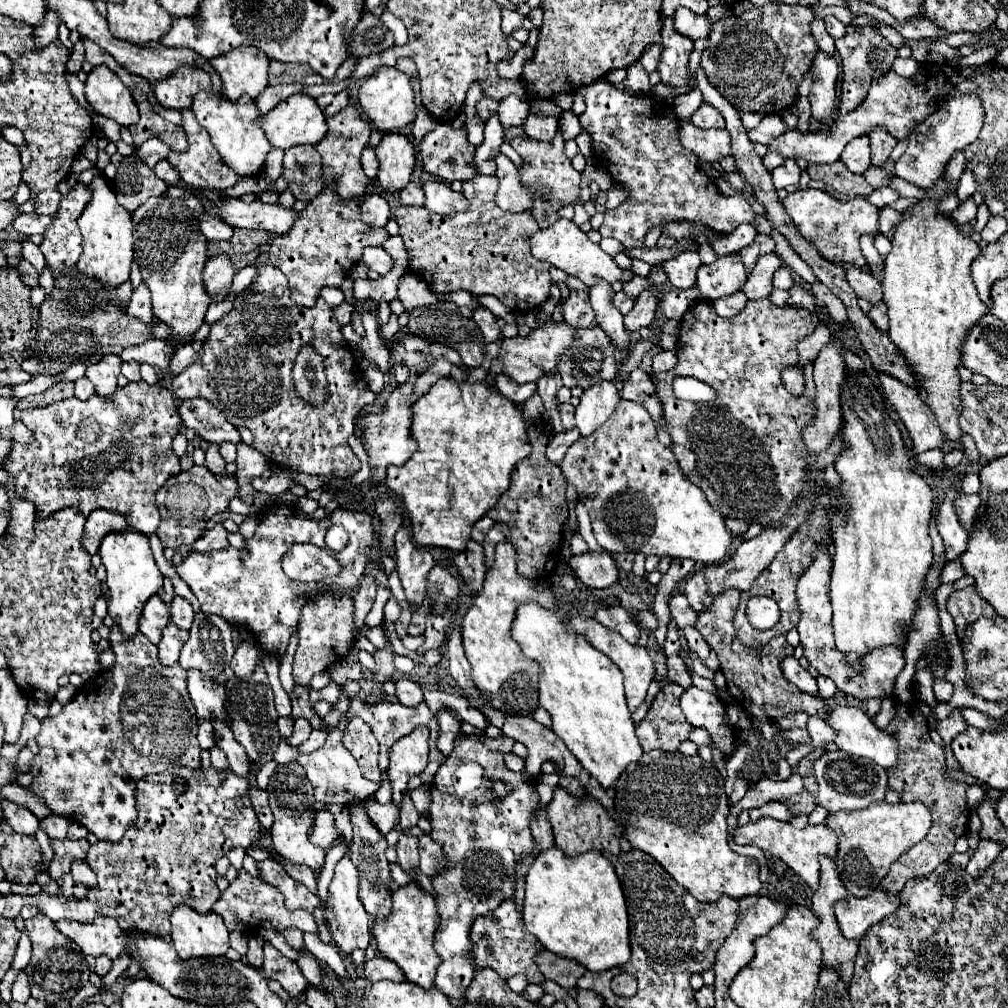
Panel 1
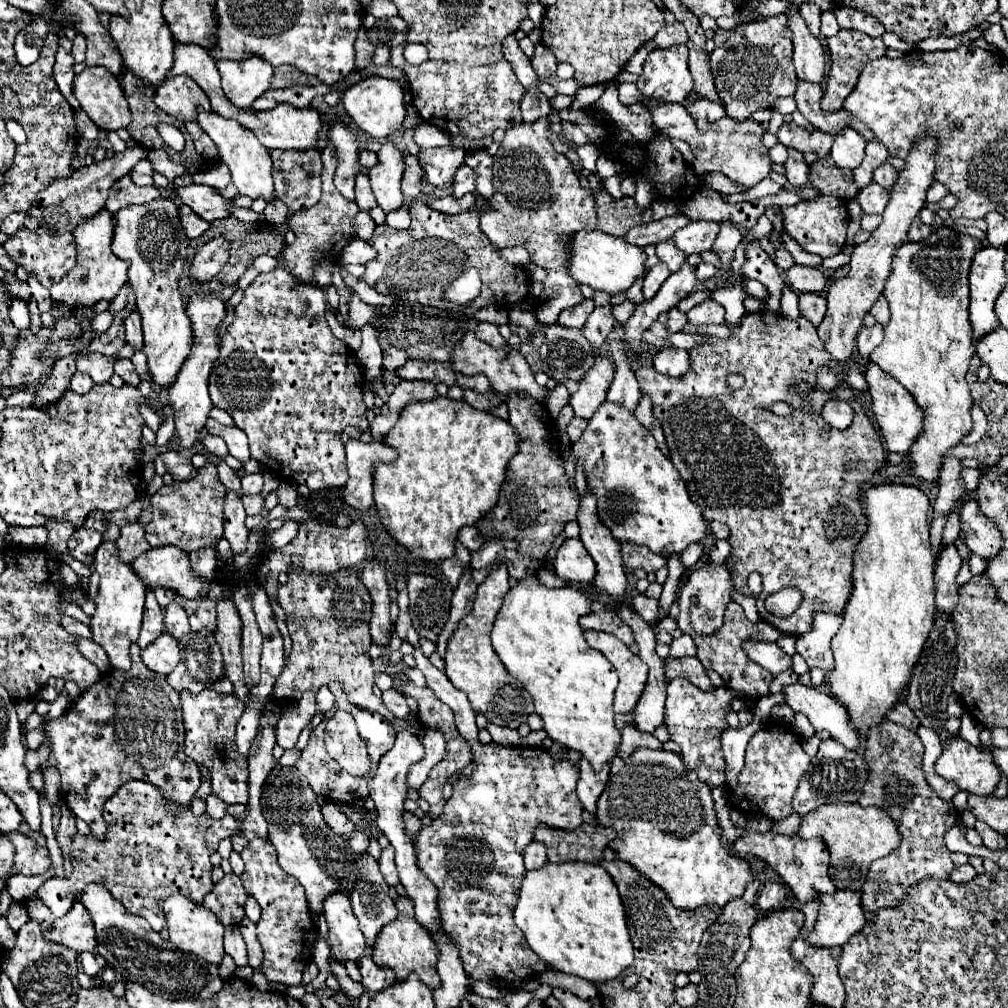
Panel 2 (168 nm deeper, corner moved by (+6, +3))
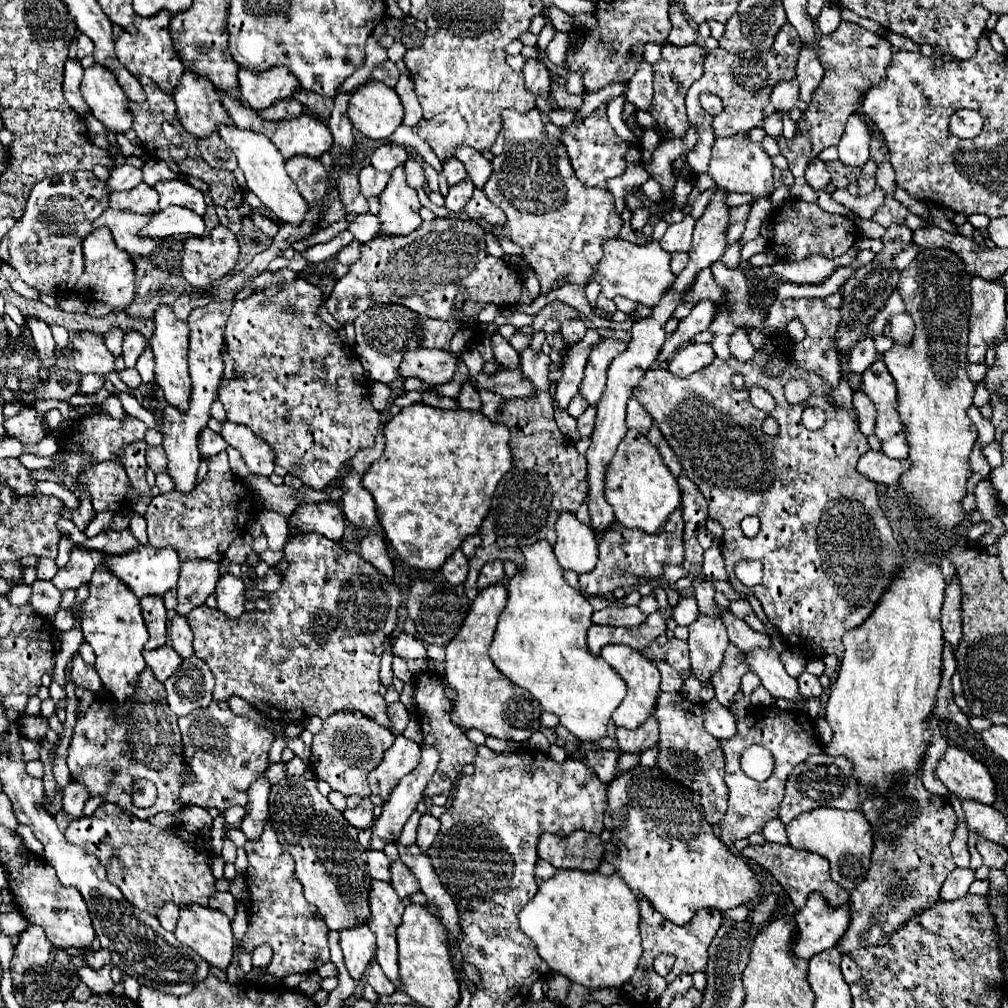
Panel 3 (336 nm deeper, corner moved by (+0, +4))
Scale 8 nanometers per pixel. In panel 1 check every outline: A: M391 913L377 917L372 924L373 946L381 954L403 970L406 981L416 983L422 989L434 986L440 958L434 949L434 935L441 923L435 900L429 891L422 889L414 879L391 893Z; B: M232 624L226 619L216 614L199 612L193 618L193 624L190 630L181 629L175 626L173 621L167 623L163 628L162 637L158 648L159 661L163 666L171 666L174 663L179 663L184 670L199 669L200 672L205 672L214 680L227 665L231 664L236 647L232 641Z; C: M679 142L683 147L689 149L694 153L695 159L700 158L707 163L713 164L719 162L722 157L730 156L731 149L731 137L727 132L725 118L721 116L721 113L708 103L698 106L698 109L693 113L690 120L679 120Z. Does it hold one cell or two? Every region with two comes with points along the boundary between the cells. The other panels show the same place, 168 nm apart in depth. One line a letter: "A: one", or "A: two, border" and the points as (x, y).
A: one
B: two, border (189, 630), (188, 637), (180, 648), (178, 662)
C: two, border (690, 119), (693, 124), (701, 128), (726, 128)

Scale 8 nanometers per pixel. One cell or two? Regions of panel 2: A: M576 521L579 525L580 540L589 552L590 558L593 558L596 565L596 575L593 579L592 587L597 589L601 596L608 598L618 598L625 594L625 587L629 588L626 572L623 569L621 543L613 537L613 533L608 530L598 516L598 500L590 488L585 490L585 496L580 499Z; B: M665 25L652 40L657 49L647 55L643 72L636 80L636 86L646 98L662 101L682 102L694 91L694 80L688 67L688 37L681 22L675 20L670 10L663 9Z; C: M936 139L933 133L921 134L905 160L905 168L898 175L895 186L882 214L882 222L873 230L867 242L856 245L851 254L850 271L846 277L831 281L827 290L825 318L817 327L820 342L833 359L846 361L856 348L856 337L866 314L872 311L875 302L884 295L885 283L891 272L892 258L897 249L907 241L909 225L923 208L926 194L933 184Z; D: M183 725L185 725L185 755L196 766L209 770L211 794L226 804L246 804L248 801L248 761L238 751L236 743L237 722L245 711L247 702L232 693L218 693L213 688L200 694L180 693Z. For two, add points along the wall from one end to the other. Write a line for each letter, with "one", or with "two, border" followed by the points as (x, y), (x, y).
A: one
B: two, border (685, 45), (675, 44), (657, 49)
C: one
D: one

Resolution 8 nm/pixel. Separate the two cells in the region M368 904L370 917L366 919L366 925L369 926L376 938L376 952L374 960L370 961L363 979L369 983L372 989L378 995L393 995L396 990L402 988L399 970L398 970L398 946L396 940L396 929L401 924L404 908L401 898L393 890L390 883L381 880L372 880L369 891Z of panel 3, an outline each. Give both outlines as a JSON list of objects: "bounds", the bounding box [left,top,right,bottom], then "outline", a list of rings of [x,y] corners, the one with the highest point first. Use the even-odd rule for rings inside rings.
[{"bounds":[366,880,404,990],"outline":[[[372,880],[368,904],[370,917],[366,919],[376,938],[375,958],[396,990],[402,988],[398,970],[398,946],[396,929],[401,924],[404,908],[401,898],[390,883]]]},{"bounds":[363,960,396,995],"outline":[[[376,960],[370,961],[366,971],[364,971],[363,979],[369,983],[372,989],[378,993],[378,995],[393,995],[396,991],[395,985],[387,974],[381,969],[379,963]]]}]

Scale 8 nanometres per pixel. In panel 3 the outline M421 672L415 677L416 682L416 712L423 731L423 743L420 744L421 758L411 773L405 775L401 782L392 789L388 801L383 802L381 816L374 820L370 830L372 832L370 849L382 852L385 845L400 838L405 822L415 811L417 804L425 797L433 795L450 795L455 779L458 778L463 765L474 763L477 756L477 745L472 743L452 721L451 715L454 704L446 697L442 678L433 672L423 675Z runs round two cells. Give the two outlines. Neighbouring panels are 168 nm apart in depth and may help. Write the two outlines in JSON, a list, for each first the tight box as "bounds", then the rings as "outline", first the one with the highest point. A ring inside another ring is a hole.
[{"bounds":[415,672,478,798],"outline":[[[421,672],[415,677],[416,712],[423,731],[423,743],[436,747],[440,754],[438,770],[424,792],[425,797],[431,798],[433,795],[450,795],[453,782],[460,776],[463,765],[474,763],[478,746],[467,738],[464,729],[460,729],[452,721],[454,704],[445,695],[444,685],[441,681],[443,677],[434,675],[433,672],[426,672],[430,675],[423,675],[424,673]]]},{"bounds":[370,743,440,853],"outline":[[[421,743],[420,751],[421,758],[417,767],[401,779],[401,782],[392,789],[388,801],[383,802],[383,813],[374,820],[374,824],[370,828],[372,832],[370,849],[376,849],[381,853],[387,843],[395,842],[395,840],[399,839],[405,822],[407,822],[407,819],[415,811],[417,804],[425,798],[424,792],[427,784],[429,784],[429,781],[431,781],[433,775],[438,770],[440,754],[436,747],[428,745],[428,743]]]}]

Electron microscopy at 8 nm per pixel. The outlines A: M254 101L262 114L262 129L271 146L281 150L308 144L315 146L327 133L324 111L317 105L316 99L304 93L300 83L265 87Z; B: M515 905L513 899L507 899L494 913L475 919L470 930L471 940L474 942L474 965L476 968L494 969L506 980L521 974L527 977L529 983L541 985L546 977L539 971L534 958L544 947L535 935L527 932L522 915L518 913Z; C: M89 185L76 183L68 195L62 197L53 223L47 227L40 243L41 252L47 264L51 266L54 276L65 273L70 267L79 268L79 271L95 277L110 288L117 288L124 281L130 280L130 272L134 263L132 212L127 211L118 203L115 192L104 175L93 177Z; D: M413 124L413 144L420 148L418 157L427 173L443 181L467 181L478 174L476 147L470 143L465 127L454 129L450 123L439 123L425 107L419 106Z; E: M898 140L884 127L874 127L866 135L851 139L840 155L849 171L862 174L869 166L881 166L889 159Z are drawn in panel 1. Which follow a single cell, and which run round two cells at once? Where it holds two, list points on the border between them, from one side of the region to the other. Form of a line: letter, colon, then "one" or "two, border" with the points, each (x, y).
A: two, border (303, 93), (291, 94), (281, 100), (271, 110), (262, 114)
B: one
C: two, border (88, 185), (90, 198), (76, 218), (82, 247), (75, 263), (76, 265)
D: two, border (438, 122), (436, 127), (420, 140), (418, 146)
E: two, border (866, 134), (869, 139), (872, 165)

